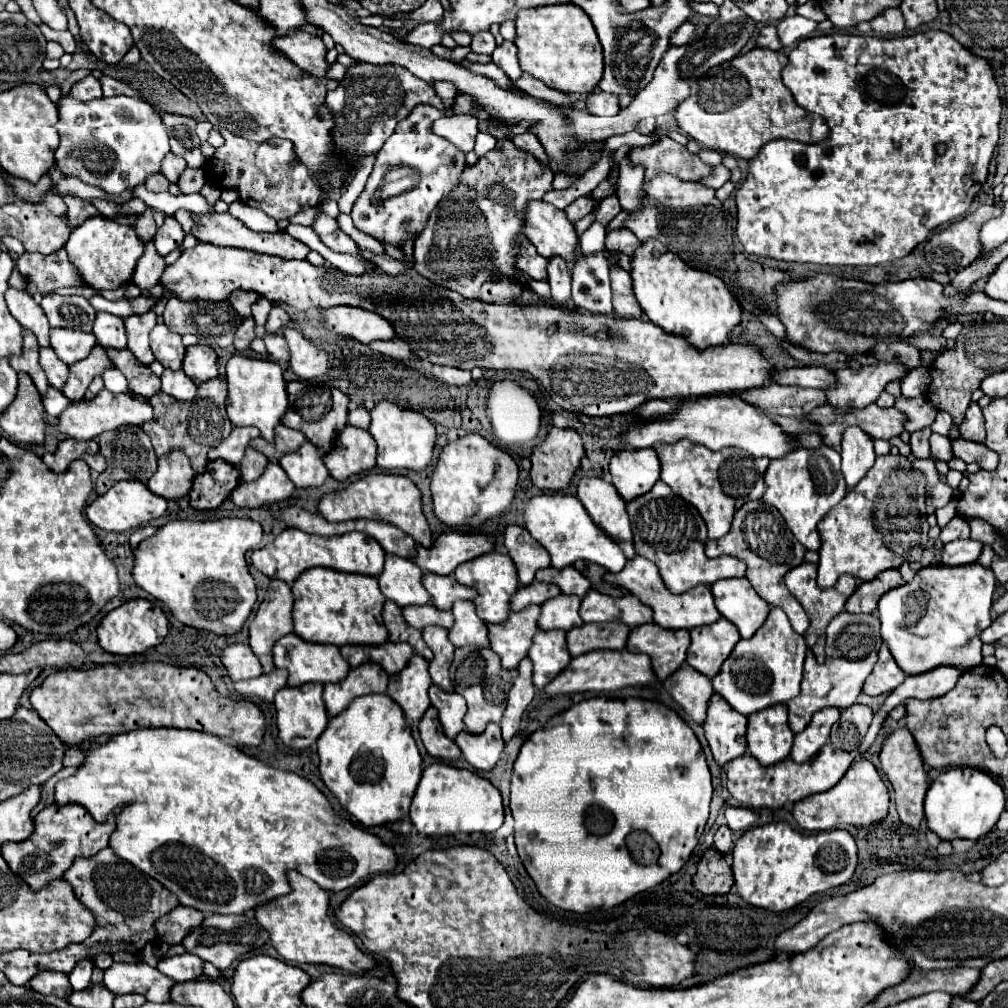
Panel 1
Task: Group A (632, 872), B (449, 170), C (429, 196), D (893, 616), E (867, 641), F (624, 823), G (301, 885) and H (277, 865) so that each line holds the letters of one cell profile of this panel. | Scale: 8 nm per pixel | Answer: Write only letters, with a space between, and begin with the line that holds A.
A F
B C
D
E
G
H

